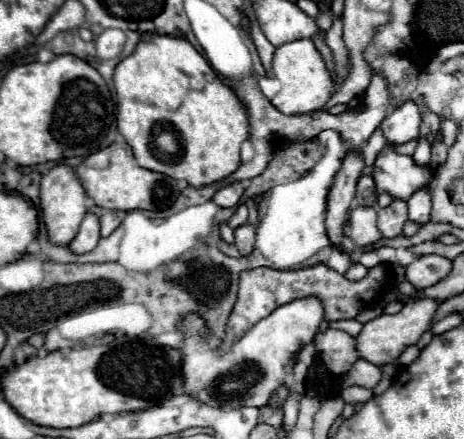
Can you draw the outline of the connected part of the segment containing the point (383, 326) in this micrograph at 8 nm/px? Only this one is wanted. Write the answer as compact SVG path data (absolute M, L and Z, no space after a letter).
M419 298L415 302L409 302L403 306L403 310L399 314L381 314L373 320L369 320L367 324L363 324L363 330L359 332L359 336L355 338L357 340L357 352L363 360L371 362L371 364L395 364L399 354L411 346L411 344L417 344L417 340L421 338L421 334L425 330L431 328L431 318L435 314L435 308L439 304L431 298Z

